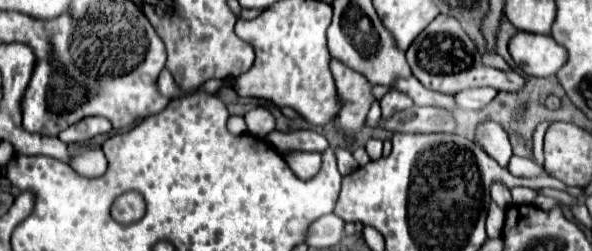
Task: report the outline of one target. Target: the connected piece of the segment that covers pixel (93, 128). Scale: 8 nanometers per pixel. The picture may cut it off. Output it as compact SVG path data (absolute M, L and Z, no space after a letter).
M83 118L79 120L77 124L69 126L67 130L59 132L59 138L65 142L65 144L71 144L71 142L83 142L83 140L89 140L97 134L105 134L105 132L111 132L111 124L107 118Z

